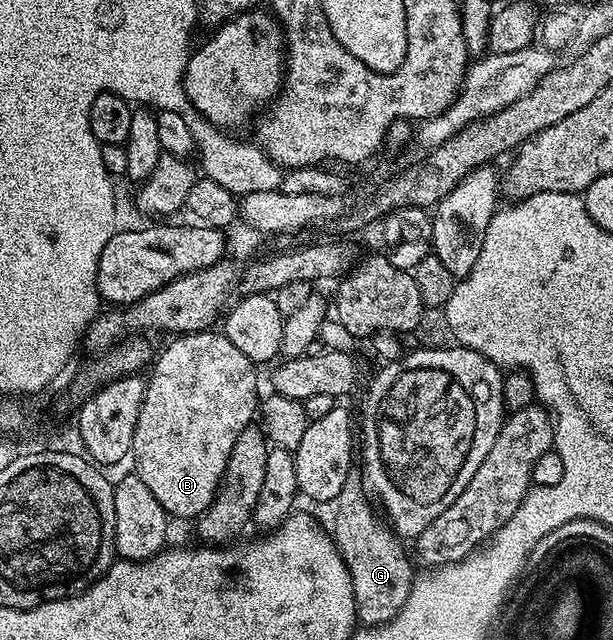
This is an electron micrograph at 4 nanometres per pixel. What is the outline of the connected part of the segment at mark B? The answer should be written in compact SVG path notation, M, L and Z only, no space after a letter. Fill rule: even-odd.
M223 332L185 333L169 341L172 342L161 353L159 350L158 356L147 374L144 398L138 413L138 427L134 429L134 443L130 457L133 462L136 460L135 476L140 477L142 483L146 483L146 487L153 493L154 499L158 499L158 503L162 503L162 507L168 512L169 518L192 517L191 519L198 519L212 506L212 501L216 498L216 493L220 489L220 480L224 477L227 464L230 463L230 451L234 451L234 443L238 440L238 435L242 435L245 427L253 424L254 418L257 416L256 373L252 370L255 369L254 362L246 359L246 355L242 355L242 351L238 351L238 347L234 347L234 343L230 343L230 339L226 339Z

